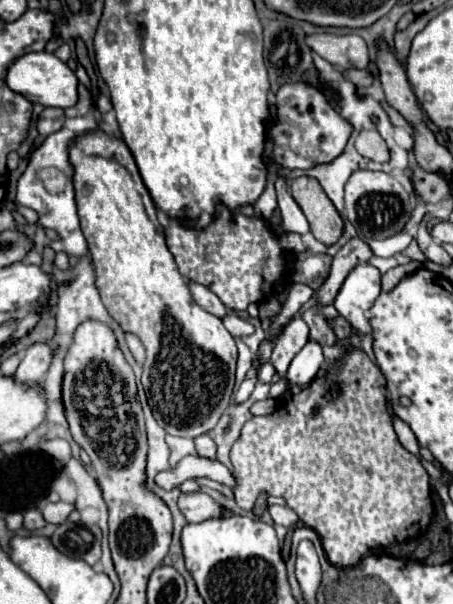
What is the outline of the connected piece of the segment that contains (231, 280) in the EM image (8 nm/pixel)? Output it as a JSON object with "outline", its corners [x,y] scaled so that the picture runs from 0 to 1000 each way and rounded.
{"outline":[[[492,338],[479,341],[470,368],[448,381],[430,377],[426,364],[373,361],[364,394],[395,450],[417,467],[457,474],[483,490],[497,510],[519,517],[545,513],[550,503],[581,500],[634,454],[629,414],[620,411],[598,371],[567,358],[550,361],[532,351],[510,351]]]}

